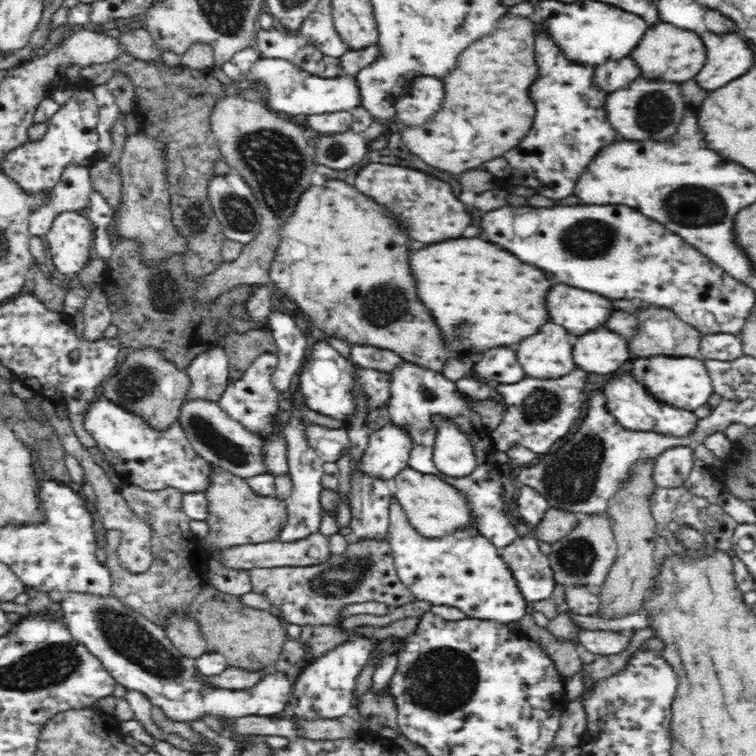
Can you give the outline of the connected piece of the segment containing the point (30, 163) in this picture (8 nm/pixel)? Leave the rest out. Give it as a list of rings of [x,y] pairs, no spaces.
[[[74,89],[72,97],[62,105],[61,110],[48,120],[47,133],[41,140],[32,141],[12,152],[5,162],[5,170],[10,178],[24,186],[26,190],[42,190],[54,187],[68,162],[90,167],[97,160],[99,134],[97,131],[98,106],[94,90]]]

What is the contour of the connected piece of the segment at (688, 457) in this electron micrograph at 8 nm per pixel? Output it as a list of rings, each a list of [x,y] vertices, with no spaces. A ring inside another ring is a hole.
[[[678,444],[666,448],[657,457],[656,479],[658,486],[673,489],[682,487],[695,467],[694,444]]]

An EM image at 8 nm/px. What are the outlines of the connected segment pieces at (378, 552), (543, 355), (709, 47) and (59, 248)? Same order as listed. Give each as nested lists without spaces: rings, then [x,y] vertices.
[[[388,543],[372,546],[350,544],[343,554],[332,555],[319,565],[252,566],[246,568],[246,573],[252,591],[264,594],[275,609],[277,606],[282,607],[283,621],[300,626],[304,624],[340,626],[344,618],[342,612],[352,604],[360,602],[375,600],[395,608],[415,600],[412,592],[406,589],[398,577]]]
[[[544,324],[538,334],[518,344],[516,358],[524,372],[534,378],[558,378],[574,368],[568,334],[554,324]]]
[[[706,30],[700,34],[700,40],[706,48],[706,64],[694,80],[702,90],[716,90],[746,74],[752,66],[752,52],[746,50],[746,42],[742,42],[736,33],[718,36]]]
[[[62,209],[54,216],[46,235],[48,255],[64,275],[80,272],[90,256],[94,224],[78,209]]]

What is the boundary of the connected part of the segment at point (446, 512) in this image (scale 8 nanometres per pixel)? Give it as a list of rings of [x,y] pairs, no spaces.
[[[408,465],[394,477],[394,482],[396,492],[393,494],[393,500],[422,535],[439,538],[440,535],[449,534],[456,527],[473,524],[464,497],[460,491],[456,491],[452,485],[444,482],[442,476],[423,473]]]

